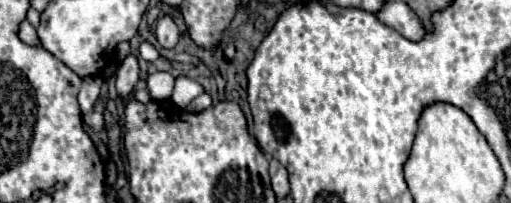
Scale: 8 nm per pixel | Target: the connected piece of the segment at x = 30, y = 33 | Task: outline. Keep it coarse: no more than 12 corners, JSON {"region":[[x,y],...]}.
{"region":[[28,20],[20,26],[22,42],[42,46],[36,30]]}

